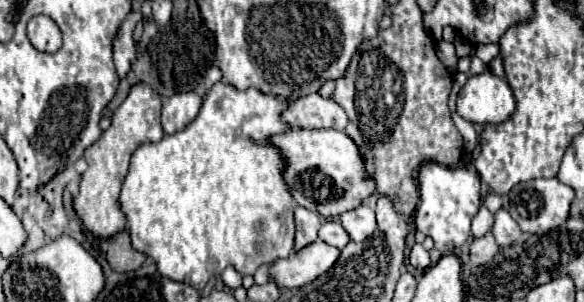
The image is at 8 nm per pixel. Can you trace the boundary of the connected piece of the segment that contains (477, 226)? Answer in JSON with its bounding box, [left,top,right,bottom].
[472,207,494,237]

